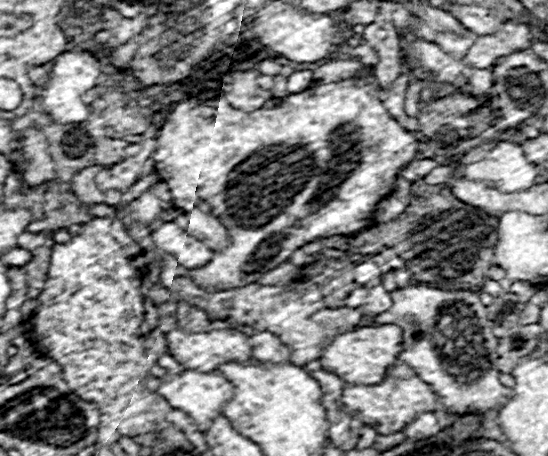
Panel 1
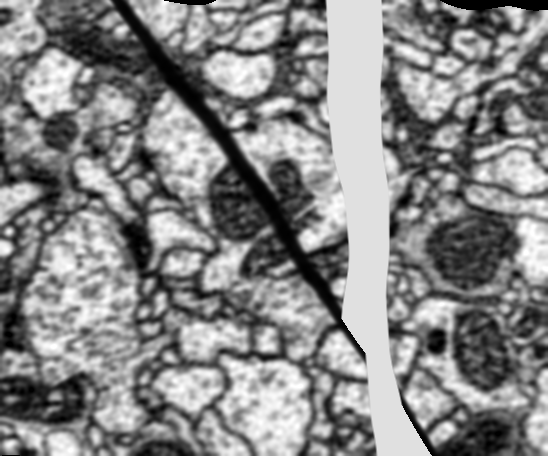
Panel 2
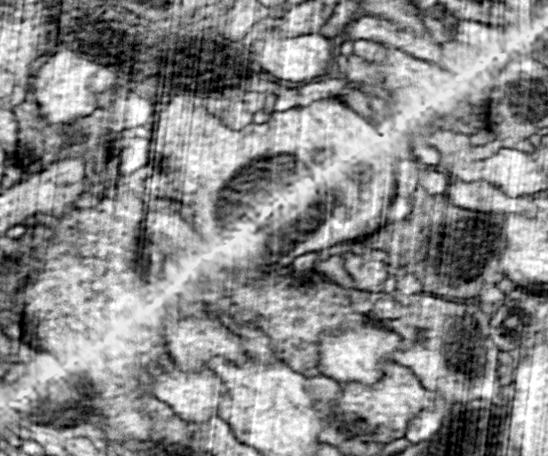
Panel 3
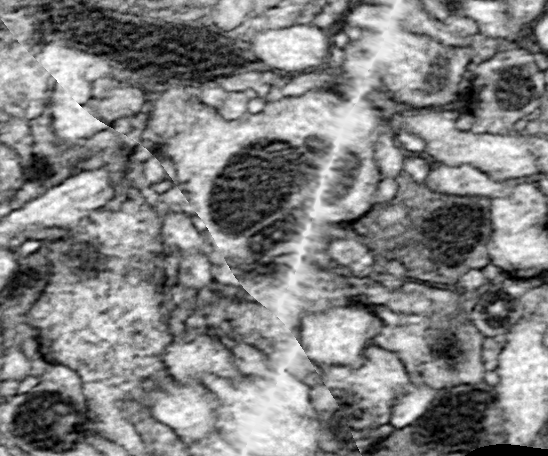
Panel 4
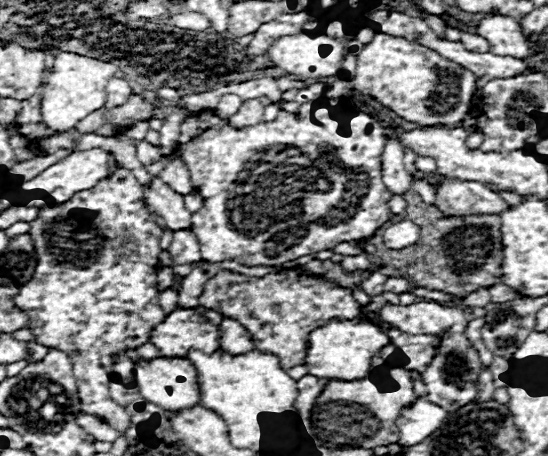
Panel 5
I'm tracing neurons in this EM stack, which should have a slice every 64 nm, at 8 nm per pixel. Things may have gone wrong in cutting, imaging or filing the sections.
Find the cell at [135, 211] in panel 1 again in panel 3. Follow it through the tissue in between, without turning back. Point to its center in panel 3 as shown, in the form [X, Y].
[161, 186]

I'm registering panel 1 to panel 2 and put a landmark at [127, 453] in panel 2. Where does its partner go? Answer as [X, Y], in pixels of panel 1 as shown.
[139, 454]

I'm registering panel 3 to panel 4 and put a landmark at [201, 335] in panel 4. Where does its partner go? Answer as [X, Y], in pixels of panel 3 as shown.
[198, 310]

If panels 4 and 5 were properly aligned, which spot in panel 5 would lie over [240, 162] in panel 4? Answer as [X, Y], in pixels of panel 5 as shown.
[253, 168]

